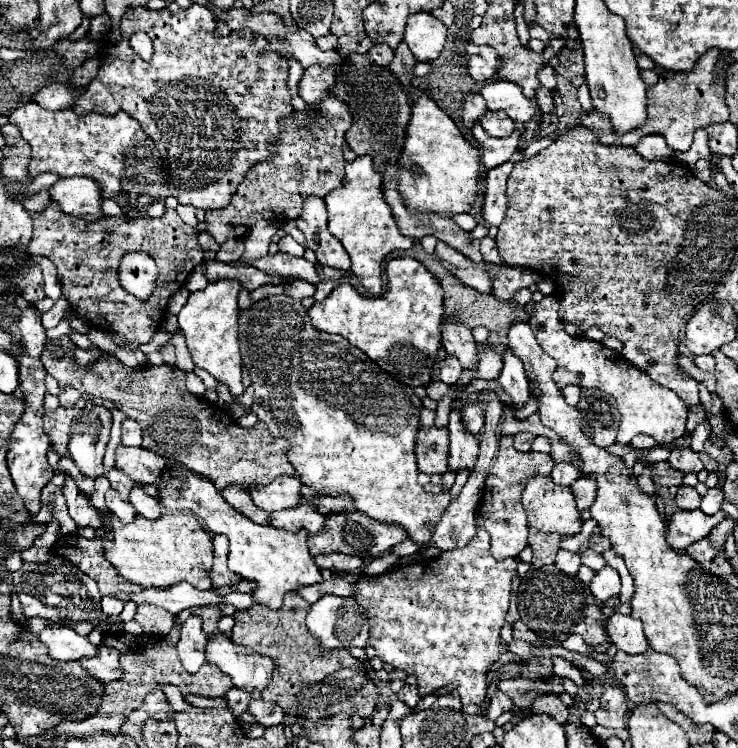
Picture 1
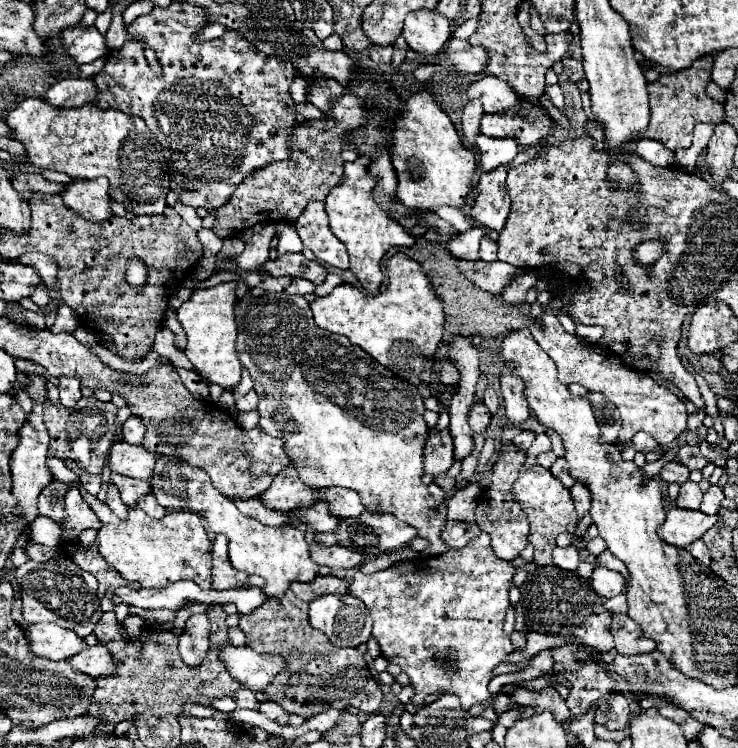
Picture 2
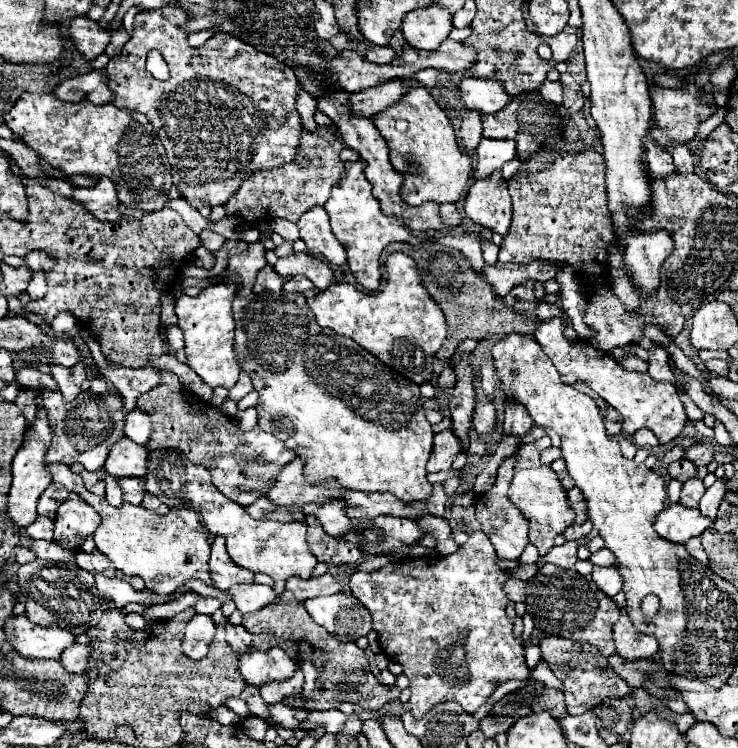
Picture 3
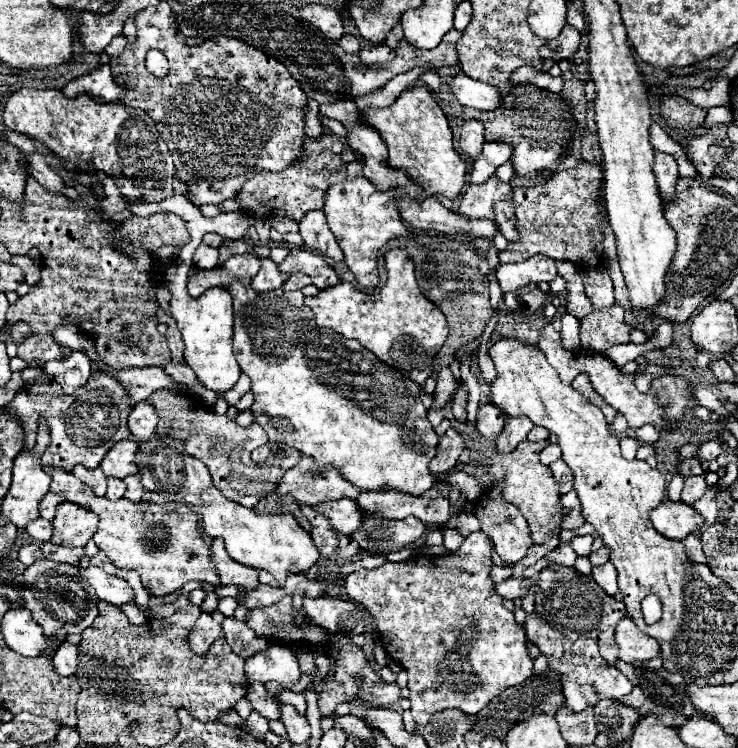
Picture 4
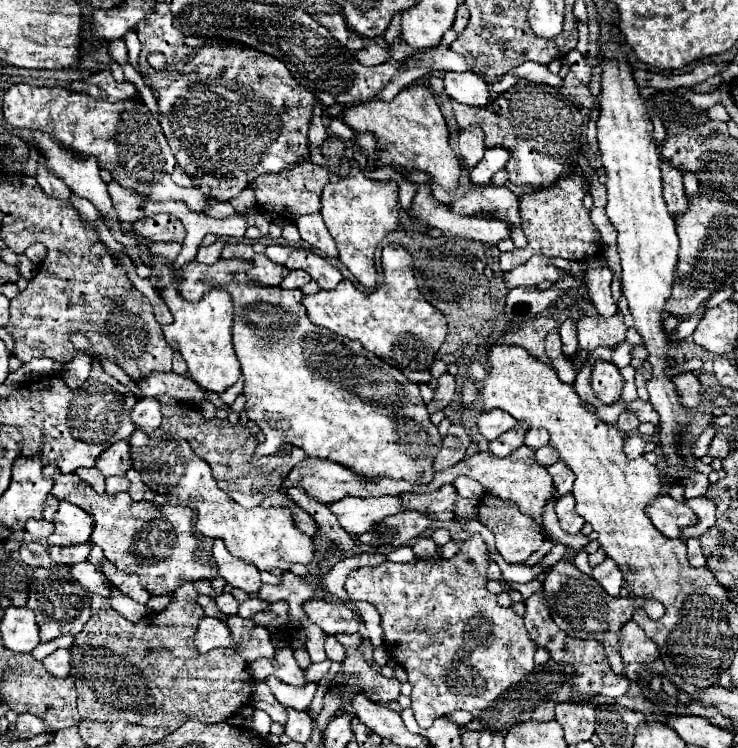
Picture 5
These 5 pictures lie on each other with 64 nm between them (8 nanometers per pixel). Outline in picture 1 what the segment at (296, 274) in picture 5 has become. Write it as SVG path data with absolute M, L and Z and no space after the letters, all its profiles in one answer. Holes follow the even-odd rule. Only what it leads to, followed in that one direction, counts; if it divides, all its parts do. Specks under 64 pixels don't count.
M294 280L294 282L286 288L286 294L292 296L292 298L296 298L296 300L314 296L314 292L316 292L316 286L314 286L314 284L308 284L306 280Z

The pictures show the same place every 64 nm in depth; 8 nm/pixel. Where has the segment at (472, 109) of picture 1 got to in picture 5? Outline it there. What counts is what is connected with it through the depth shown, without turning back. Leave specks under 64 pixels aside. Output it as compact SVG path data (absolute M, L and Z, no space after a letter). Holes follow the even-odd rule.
M468 126L460 132L460 156L462 156L462 162L464 162L464 168L470 170L474 168L482 154L484 154L484 132L480 126Z

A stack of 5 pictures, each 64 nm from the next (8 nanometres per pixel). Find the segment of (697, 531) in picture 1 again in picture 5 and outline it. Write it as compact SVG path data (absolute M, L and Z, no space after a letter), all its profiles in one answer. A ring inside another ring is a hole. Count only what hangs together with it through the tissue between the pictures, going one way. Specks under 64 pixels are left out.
M658 496L646 508L646 514L652 524L668 538L680 538L682 528L696 524L696 514L686 504L676 502L672 496Z

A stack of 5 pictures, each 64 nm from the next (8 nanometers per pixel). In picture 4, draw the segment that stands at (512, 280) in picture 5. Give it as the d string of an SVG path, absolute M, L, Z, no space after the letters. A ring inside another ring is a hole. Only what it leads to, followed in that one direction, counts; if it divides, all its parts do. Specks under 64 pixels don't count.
M538 254L520 264L498 264L494 274L502 292L506 294L528 284L552 282L556 276L556 266L554 260Z

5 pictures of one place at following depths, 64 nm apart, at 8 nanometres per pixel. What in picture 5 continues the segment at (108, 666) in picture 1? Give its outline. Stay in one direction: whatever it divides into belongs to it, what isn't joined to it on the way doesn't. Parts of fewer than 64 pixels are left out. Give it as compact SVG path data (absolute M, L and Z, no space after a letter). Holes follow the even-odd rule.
M60 648L54 654L50 654L44 660L46 670L56 676L56 678L68 678L70 670L72 670L72 658L70 658L70 650L68 648Z

